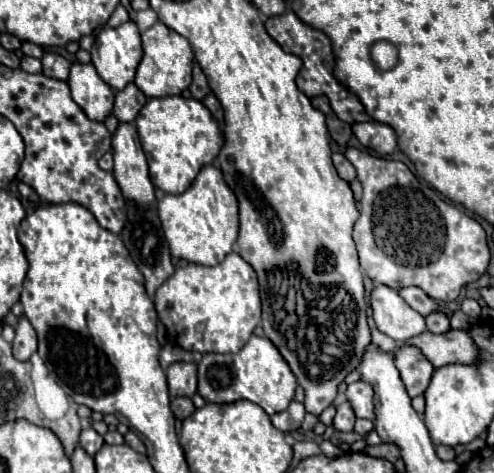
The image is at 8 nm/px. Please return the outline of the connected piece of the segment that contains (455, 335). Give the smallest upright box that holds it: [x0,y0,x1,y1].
[404,329,478,367]

